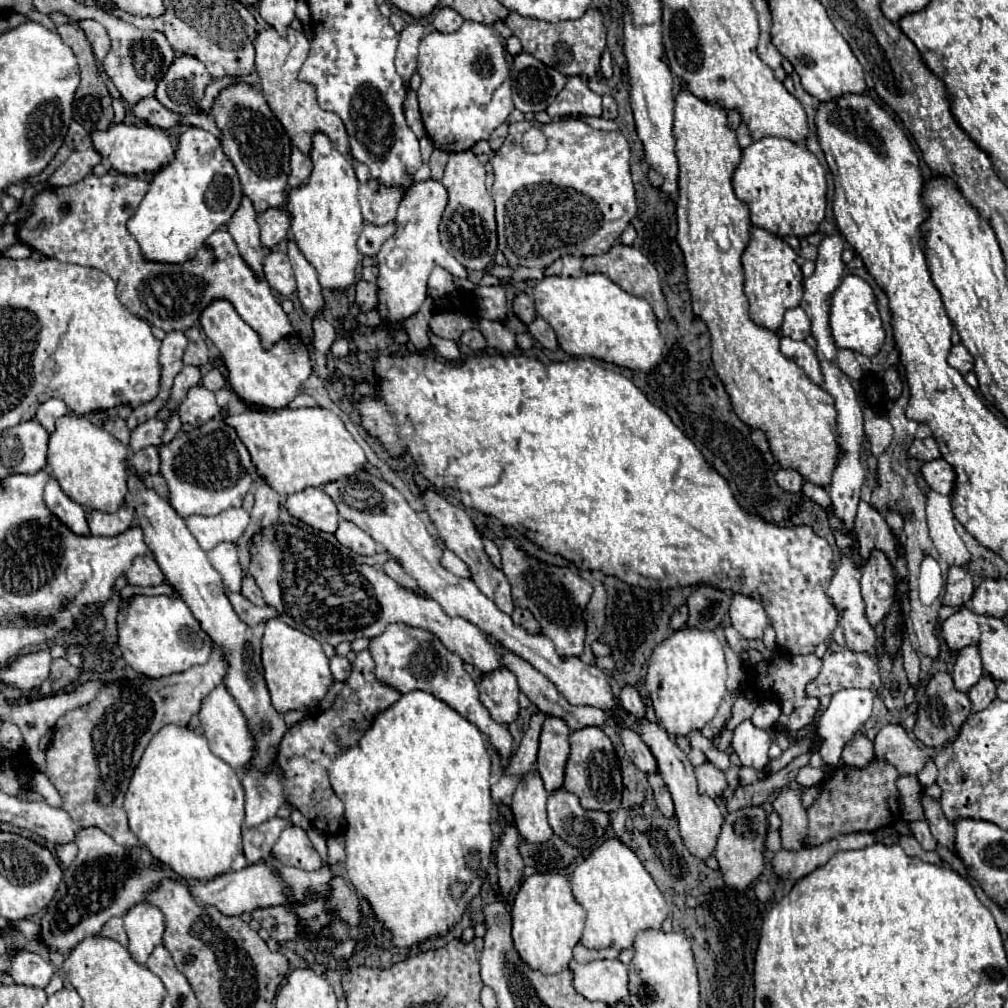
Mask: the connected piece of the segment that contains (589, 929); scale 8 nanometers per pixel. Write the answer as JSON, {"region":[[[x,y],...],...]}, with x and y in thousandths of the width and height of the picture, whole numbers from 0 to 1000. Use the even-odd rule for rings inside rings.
{"region":[[[610,831],[598,835],[578,853],[578,857],[568,863],[566,881],[572,897],[576,897],[582,905],[580,923],[576,929],[576,937],[582,940],[626,940],[634,925],[654,923],[664,907],[658,887],[638,861],[636,853],[616,833]]]}

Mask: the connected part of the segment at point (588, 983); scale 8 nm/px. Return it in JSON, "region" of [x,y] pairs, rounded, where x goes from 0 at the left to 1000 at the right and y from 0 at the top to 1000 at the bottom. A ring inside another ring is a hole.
{"region":[[[566,952],[564,960],[570,964],[570,982],[578,986],[582,992],[594,992],[604,998],[624,992],[622,956],[614,952],[590,952],[582,956]]]}

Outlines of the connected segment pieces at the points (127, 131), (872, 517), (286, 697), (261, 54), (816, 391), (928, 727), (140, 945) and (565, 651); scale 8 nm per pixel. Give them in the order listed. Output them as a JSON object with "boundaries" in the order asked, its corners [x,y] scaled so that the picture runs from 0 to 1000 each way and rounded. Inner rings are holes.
{"boundaries":[[[[110,123],[108,129],[100,131],[94,129],[92,133],[92,145],[102,155],[108,157],[110,167],[120,173],[154,173],[164,163],[168,163],[174,157],[174,145],[170,143],[168,135],[160,127],[152,125],[126,125],[126,123]]],[[[852,498],[852,506],[848,512],[848,530],[852,536],[852,548],[856,548],[856,556],[864,550],[864,544],[872,544],[880,548],[880,554],[884,560],[890,556],[888,536],[886,530],[876,514],[874,508],[870,508],[862,498]]],[[[277,613],[263,617],[259,655],[263,663],[263,677],[277,708],[289,704],[313,704],[332,677],[326,663],[326,653],[322,651],[318,639],[311,631],[281,619]]],[[[265,28],[261,32],[255,34],[253,40],[253,65],[255,71],[259,75],[259,89],[263,93],[265,103],[269,105],[271,113],[277,117],[277,121],[281,123],[283,131],[287,133],[289,141],[301,151],[307,153],[309,151],[309,141],[311,141],[311,133],[313,131],[320,131],[322,135],[326,135],[326,139],[330,141],[330,145],[344,155],[346,161],[350,161],[350,155],[346,153],[346,135],[342,131],[340,119],[332,113],[332,111],[324,111],[314,103],[314,95],[313,95],[313,85],[307,81],[297,79],[297,69],[301,65],[301,62],[307,56],[307,40],[303,38],[301,32],[295,32],[291,28],[287,28],[285,38],[279,38],[271,28]]],[[[682,87],[672,93],[670,111],[668,111],[668,135],[670,135],[670,153],[674,157],[674,198],[672,198],[672,242],[680,254],[684,290],[688,300],[688,310],[695,313],[705,331],[707,345],[707,363],[719,381],[719,387],[725,395],[729,411],[743,421],[745,425],[757,425],[763,435],[763,442],[767,452],[777,464],[789,464],[799,476],[811,482],[822,482],[824,468],[830,460],[830,433],[828,433],[828,397],[816,385],[801,375],[801,371],[787,359],[781,357],[773,347],[773,333],[767,327],[751,323],[743,315],[743,300],[737,290],[737,266],[735,252],[743,240],[743,206],[731,198],[725,177],[735,159],[735,145],[731,141],[731,133],[723,127],[721,111],[715,103],[703,103],[691,95],[688,95]],[[711,222],[723,224],[725,246],[715,250],[705,234],[705,228]]],[[[930,667],[922,679],[920,685],[912,696],[912,704],[910,704],[910,718],[906,722],[910,734],[914,734],[918,740],[934,744],[936,740],[939,740],[939,736],[945,736],[951,728],[951,722],[955,720],[955,716],[961,712],[963,708],[963,694],[959,692],[957,687],[947,685],[943,669],[939,667]]],[[[138,895],[130,903],[126,903],[122,915],[128,929],[126,942],[130,950],[138,956],[144,956],[152,940],[160,937],[164,925],[162,905],[158,905],[158,901],[146,895]]],[[[483,522],[477,526],[477,532],[487,534],[497,548],[497,556],[499,556],[497,565],[507,579],[509,599],[513,603],[525,605],[531,611],[531,615],[537,621],[537,629],[549,635],[557,653],[576,651],[578,641],[580,641],[580,629],[582,629],[580,603],[582,603],[582,597],[588,587],[586,579],[582,575],[578,575],[574,569],[566,567],[564,563],[549,562],[549,560],[543,560],[543,558],[537,558],[537,556],[525,552],[507,534],[493,534],[491,528]]]]}

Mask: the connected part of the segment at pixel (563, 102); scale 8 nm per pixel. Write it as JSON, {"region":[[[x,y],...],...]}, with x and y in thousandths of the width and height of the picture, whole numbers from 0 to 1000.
{"region":[[[566,75],[555,95],[545,103],[543,113],[563,115],[563,113],[580,113],[580,115],[596,115],[596,95],[586,91],[582,79],[576,75]]]}

